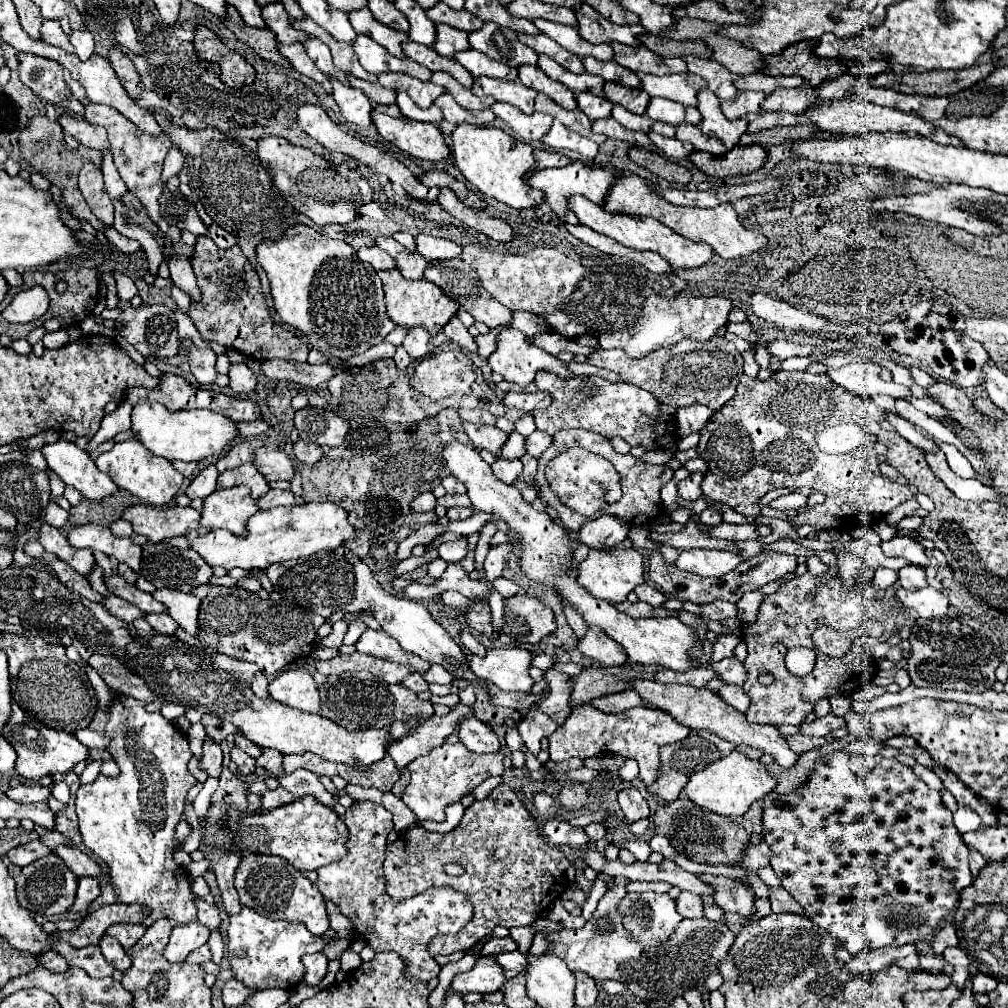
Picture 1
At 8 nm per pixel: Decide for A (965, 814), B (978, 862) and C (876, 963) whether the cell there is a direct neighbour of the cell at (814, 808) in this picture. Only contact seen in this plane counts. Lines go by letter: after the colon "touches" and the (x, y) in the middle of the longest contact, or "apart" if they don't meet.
A: touches (954, 825)
B: touches (969, 864)
C: touches (884, 946)

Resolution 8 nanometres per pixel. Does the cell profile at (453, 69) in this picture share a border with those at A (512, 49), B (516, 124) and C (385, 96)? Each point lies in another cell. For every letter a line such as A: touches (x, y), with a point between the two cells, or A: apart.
A: apart
B: apart
C: apart

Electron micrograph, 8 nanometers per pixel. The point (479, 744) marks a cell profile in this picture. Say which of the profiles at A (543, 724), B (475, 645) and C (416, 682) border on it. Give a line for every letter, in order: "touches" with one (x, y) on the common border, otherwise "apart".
A: apart
B: apart
C: apart

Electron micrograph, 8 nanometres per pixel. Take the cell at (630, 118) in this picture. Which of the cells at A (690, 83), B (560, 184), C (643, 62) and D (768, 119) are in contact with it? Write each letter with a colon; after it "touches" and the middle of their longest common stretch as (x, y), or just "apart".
A: apart
B: apart
C: apart
D: apart

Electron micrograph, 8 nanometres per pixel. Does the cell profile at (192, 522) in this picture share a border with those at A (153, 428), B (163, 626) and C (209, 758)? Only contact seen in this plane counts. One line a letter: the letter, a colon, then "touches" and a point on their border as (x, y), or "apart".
A: apart
B: apart
C: apart

